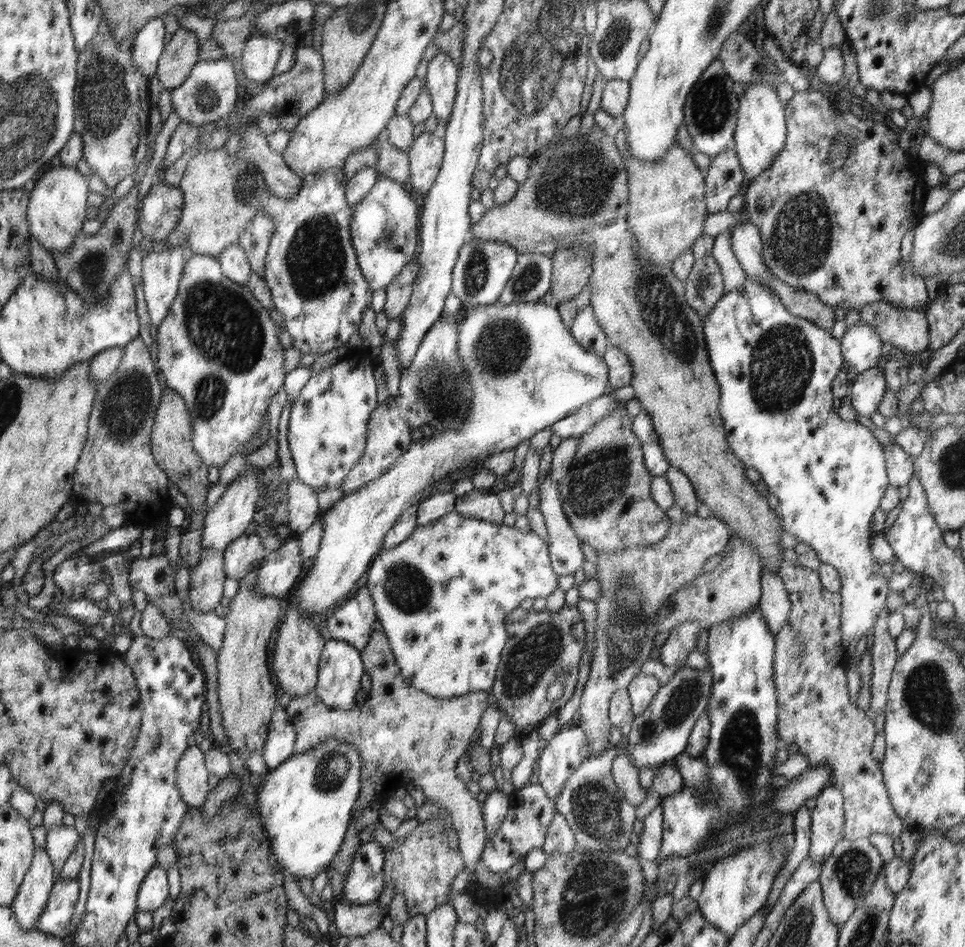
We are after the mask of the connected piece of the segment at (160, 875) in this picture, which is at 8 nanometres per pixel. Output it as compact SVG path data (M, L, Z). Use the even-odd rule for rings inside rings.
M156 864L146 876L138 895L138 909L153 913L159 909L169 896L169 877L166 869Z

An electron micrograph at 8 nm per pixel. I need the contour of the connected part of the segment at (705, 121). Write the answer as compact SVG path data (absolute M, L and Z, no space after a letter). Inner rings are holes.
M717 59L705 70L696 86L685 102L686 126L692 139L695 151L704 152L711 158L733 148L734 137L737 128L737 111L740 108L740 100L732 90L733 79L724 72L722 62Z

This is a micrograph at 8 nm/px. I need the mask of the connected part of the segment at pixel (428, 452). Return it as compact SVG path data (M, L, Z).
M543 301L518 302L465 308L462 314L459 340L459 354L465 362L466 372L470 374L473 396L469 410L457 428L446 432L435 432L432 438L413 442L412 447L392 465L384 476L356 489L344 493L338 503L328 511L322 512L322 537L319 552L314 558L312 568L298 584L295 593L298 609L310 616L312 612L324 612L332 608L340 598L350 598L356 582L366 574L372 558L382 549L384 534L396 524L406 508L418 504L424 492L436 488L442 480L449 479L454 470L466 466L478 466L497 452L516 449L521 443L528 442L534 434L552 428L554 424L573 415L582 407L593 403L604 395L611 395L613 387L609 381L608 366L605 358L590 352L562 322L555 303Z

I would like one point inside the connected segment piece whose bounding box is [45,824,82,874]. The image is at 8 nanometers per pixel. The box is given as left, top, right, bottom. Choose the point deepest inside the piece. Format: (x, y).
(60, 841)

